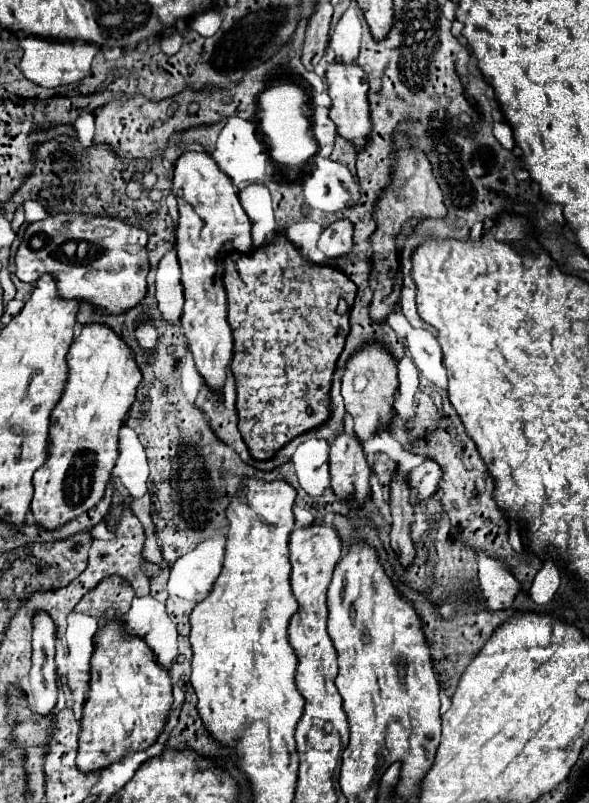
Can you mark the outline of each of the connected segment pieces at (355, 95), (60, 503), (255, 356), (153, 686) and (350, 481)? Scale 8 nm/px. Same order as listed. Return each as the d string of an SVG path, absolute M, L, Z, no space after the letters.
M330 61L326 67L326 81L328 81L328 93L332 99L332 107L330 107L330 117L338 127L338 133L352 141L354 145L364 145L368 141L370 135L370 115L368 115L368 99L366 99L366 91L368 91L368 77L364 73L364 69L352 61L352 63L344 63L344 61Z
M104 323L82 325L80 335L68 351L66 365L66 387L50 417L50 457L34 473L32 515L46 529L80 517L102 499L118 459L120 427L142 381L132 349Z
M276 231L274 239L262 247L254 247L250 253L230 253L224 257L224 287L226 287L226 295L228 295L228 323L234 331L234 359L232 359L232 373L236 377L236 409L240 415L240 423L238 429L252 453L252 457L256 459L270 459L280 447L284 447L288 441L292 441L294 437L302 435L304 431L310 431L318 425L322 425L328 415L330 415L330 399L328 399L328 391L330 391L330 383L332 383L332 373L336 367L336 359L344 347L344 339L350 331L348 327L348 313L338 313L338 301L344 299L348 303L348 307L354 303L356 297L356 285L346 277L346 273L342 273L338 267L332 265L316 265L310 263L308 259L304 259L304 255L300 253L300 249L290 243L286 239L284 231Z
M108 619L98 627L94 637L88 699L80 719L76 765L84 771L96 771L132 751L148 749L162 733L170 707L172 683L168 671L156 661L142 637L128 635L120 619Z
M340 431L330 445L332 489L340 499L354 497L362 503L370 491L370 465L364 447L354 433Z

